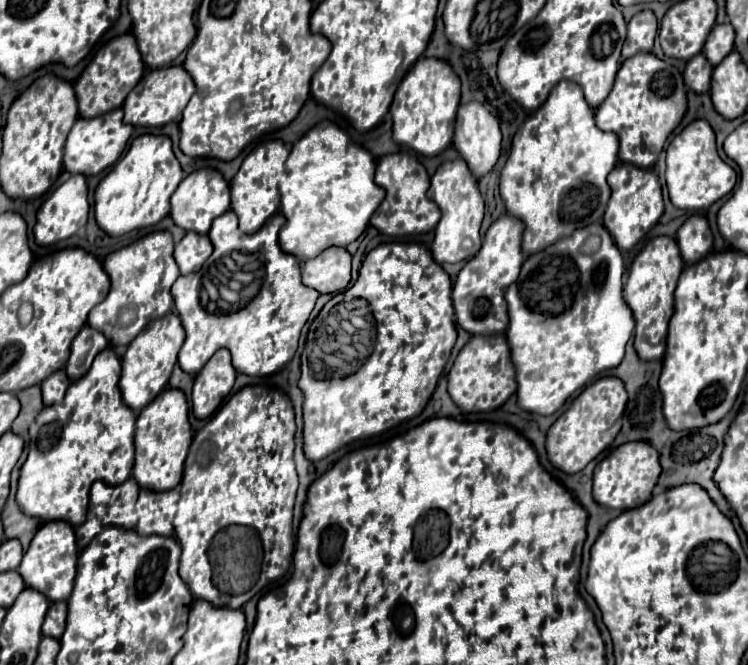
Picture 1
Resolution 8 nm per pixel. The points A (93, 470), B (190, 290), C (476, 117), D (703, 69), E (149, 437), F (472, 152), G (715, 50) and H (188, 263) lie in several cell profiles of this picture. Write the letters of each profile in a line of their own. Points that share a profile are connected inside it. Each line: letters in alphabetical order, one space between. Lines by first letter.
A
B
C F
D
E
G
H

